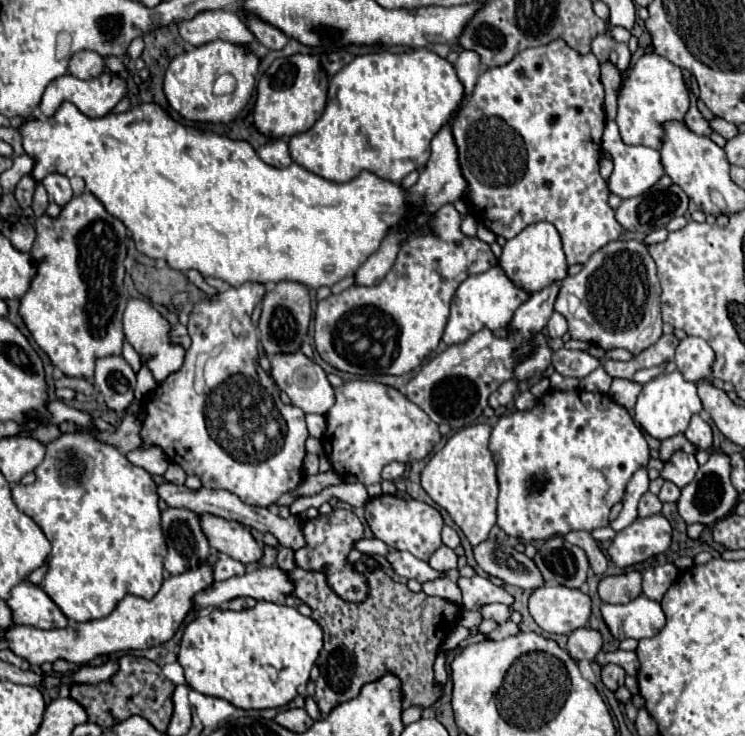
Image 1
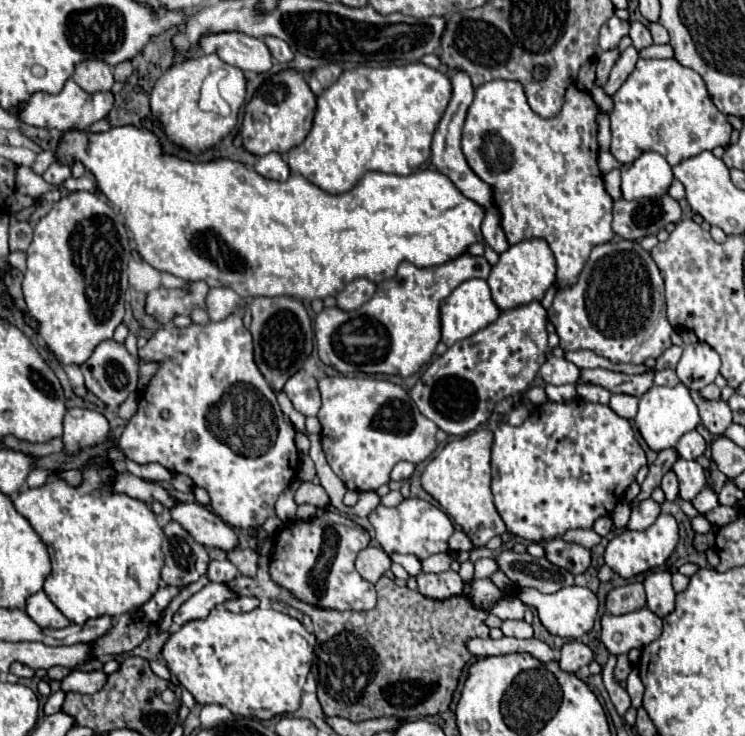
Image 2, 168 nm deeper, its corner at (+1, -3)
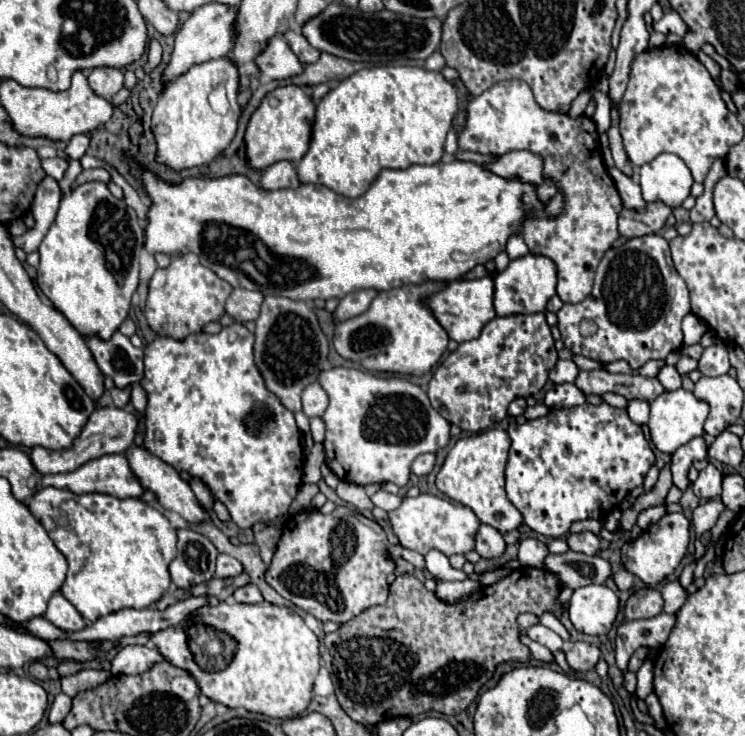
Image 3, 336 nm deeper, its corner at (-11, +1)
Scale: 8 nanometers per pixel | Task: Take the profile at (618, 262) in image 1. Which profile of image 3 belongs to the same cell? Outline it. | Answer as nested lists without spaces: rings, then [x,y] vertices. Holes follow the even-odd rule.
[[[650,234],[642,238],[632,238],[620,248],[610,248],[598,264],[594,288],[586,300],[580,304],[564,304],[558,310],[558,330],[566,350],[572,354],[582,354],[596,362],[616,362],[626,360],[632,370],[642,368],[652,358],[666,358],[670,352],[680,350],[682,346],[682,330],[680,322],[690,312],[690,298],[686,284],[676,276],[676,270],[668,260],[668,242],[660,234]],[[582,320],[592,320],[596,324],[596,332],[592,336],[584,336],[580,332]]]

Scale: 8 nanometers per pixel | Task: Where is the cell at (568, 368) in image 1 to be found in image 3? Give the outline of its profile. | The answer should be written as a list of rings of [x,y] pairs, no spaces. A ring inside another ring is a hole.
[[[558,360],[554,370],[550,372],[550,380],[554,384],[564,384],[564,382],[574,382],[578,376],[578,366],[572,360]]]

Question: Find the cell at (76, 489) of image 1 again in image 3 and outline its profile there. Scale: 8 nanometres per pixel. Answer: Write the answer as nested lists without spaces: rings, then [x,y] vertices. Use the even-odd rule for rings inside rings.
[[[42,488],[32,496],[28,508],[46,528],[56,548],[66,556],[68,576],[62,586],[62,594],[88,622],[96,622],[100,616],[118,612],[122,608],[148,608],[168,590],[168,564],[176,558],[176,530],[162,512],[148,506],[140,498],[120,500],[106,494],[76,496],[68,490]]]

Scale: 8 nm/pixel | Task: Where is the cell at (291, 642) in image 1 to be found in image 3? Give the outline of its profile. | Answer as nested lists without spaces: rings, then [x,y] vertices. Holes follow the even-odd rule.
[[[218,602],[214,606],[208,604],[200,608],[198,620],[202,624],[210,624],[218,630],[228,632],[238,642],[238,652],[226,670],[208,674],[198,668],[188,650],[186,624],[160,630],[152,634],[150,640],[172,666],[188,670],[194,676],[204,696],[228,708],[242,706],[248,712],[258,712],[270,718],[294,718],[306,710],[312,700],[312,686],[320,668],[320,642],[292,608],[268,602]]]

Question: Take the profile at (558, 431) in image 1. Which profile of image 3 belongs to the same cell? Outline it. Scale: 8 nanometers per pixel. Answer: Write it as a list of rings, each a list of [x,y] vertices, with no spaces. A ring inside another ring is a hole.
[[[606,402],[600,406],[582,404],[576,408],[552,408],[544,418],[528,420],[524,424],[512,422],[508,434],[512,438],[506,466],[508,500],[520,510],[524,522],[534,532],[552,538],[568,534],[570,524],[576,520],[600,520],[602,514],[614,510],[632,488],[644,484],[644,478],[654,464],[654,452],[648,446],[642,428],[628,418],[626,410]]]

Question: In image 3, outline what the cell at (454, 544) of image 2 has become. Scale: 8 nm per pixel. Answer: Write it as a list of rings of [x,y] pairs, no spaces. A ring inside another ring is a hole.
[[[482,524],[476,534],[476,552],[486,560],[494,560],[494,558],[500,558],[504,550],[506,550],[506,542],[502,534],[496,528]]]

